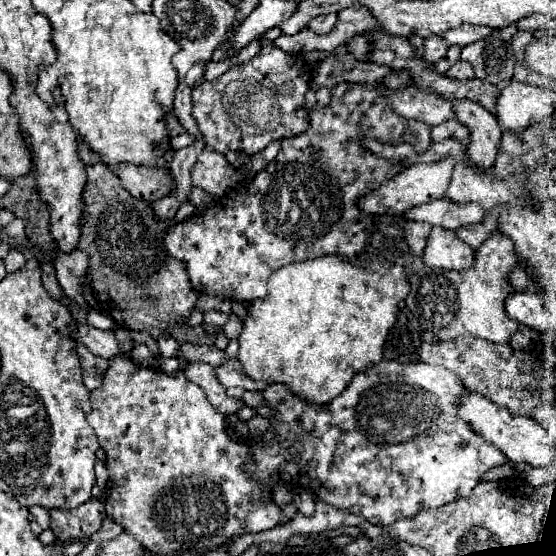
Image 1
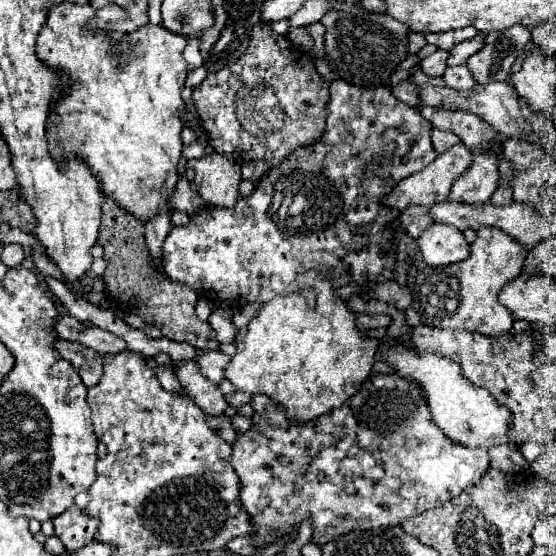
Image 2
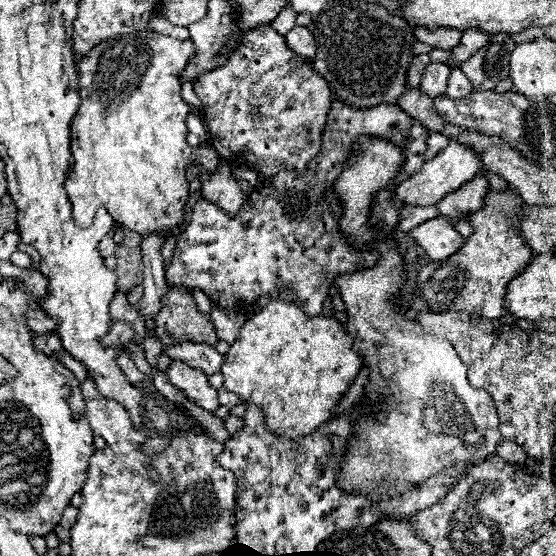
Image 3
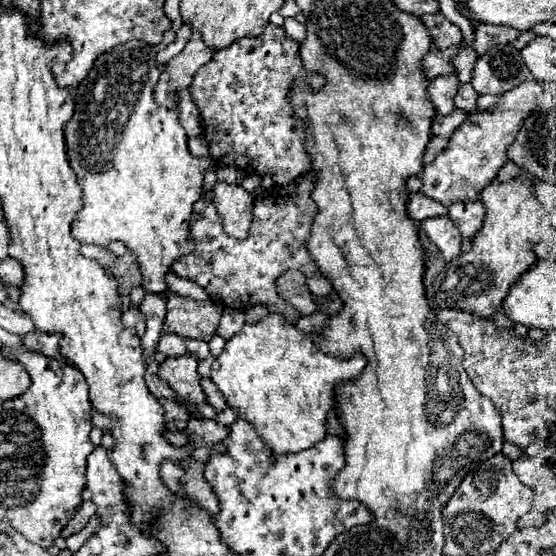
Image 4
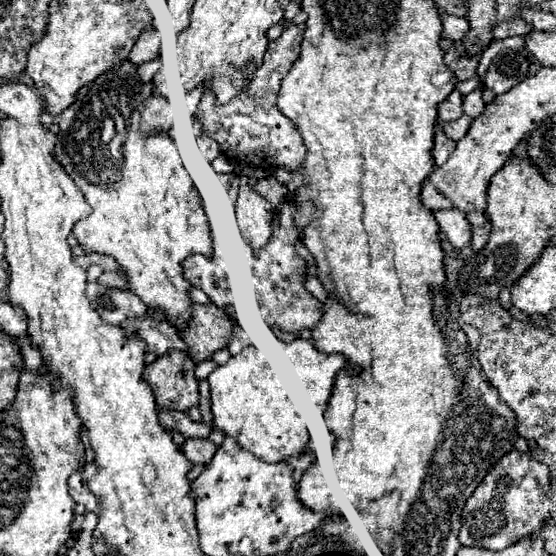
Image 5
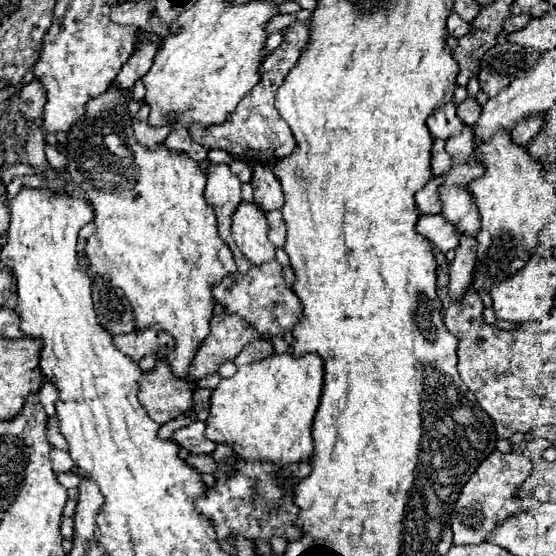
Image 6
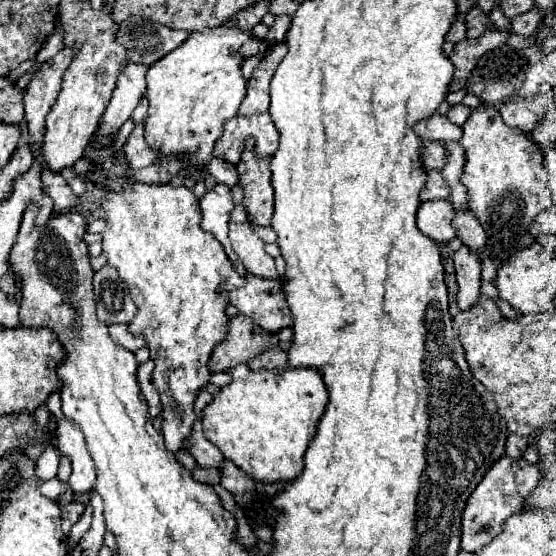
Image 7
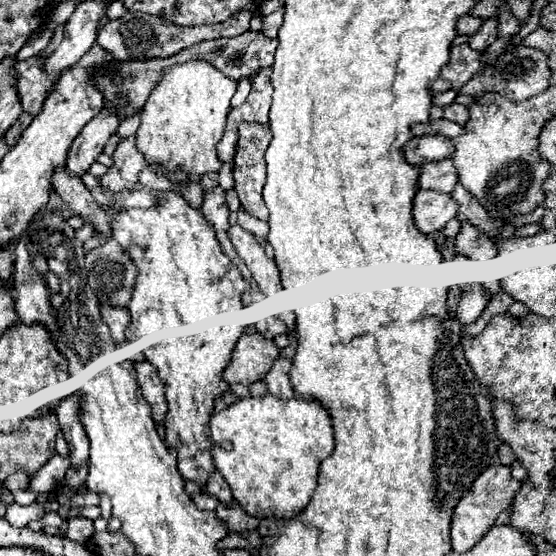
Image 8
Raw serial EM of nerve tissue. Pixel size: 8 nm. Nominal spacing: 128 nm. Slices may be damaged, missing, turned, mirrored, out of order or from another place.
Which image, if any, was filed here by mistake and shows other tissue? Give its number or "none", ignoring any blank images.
none

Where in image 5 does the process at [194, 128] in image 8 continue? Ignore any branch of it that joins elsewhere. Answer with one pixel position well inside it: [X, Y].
[226, 41]

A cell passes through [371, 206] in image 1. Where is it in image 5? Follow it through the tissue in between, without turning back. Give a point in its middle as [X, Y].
[463, 179]

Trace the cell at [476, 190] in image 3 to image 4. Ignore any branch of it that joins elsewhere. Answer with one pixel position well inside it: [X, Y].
[468, 216]

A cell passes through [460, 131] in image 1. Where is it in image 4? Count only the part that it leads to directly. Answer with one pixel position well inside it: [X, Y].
[437, 144]

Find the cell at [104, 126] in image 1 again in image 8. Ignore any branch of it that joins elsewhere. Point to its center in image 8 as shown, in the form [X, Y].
[189, 299]

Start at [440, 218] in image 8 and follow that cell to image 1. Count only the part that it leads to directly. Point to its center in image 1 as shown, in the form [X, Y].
[445, 251]

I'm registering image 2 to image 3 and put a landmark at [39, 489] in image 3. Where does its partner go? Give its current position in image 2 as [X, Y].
[41, 490]

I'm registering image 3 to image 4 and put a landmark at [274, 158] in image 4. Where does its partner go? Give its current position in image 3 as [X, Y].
[272, 162]

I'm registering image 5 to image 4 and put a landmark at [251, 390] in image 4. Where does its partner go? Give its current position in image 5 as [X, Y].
[249, 397]

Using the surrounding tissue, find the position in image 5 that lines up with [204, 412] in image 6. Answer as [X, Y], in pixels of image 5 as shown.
[203, 408]

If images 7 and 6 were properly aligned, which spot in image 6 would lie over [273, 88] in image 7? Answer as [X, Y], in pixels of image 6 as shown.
[279, 86]

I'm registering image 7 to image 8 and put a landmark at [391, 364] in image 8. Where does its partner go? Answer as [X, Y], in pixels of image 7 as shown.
[388, 356]

